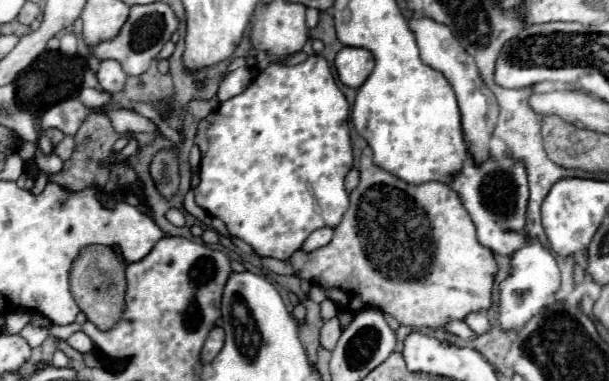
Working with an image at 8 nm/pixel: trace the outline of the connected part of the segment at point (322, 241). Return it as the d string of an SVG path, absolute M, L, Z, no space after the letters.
M319 228L319 230L315 230L315 232L305 240L303 250L311 252L311 250L315 250L315 248L321 248L321 246L329 244L331 238L333 238L333 228Z

